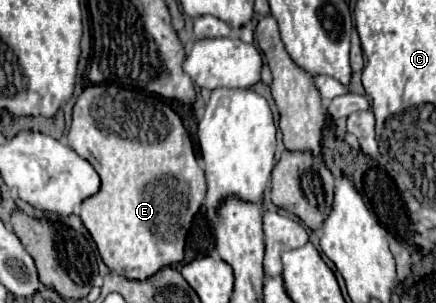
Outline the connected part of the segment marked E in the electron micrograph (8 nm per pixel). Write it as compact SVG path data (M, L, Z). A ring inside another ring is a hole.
M90 85L88 89L84 89L74 105L68 145L80 157L84 157L102 179L100 191L92 199L86 199L80 209L80 219L88 229L90 237L94 239L102 261L110 271L126 279L146 281L162 267L176 265L184 259L186 235L206 197L208 187L206 187L204 171L196 163L192 141L180 117L170 109L170 105L162 97L152 97L152 99L138 101L138 105L142 103L142 107L140 107L140 113L136 113L132 119L128 115L126 103L130 105L136 95L138 93L132 93L130 89L118 89L110 85ZM186 161L192 161L192 167L188 167Z

